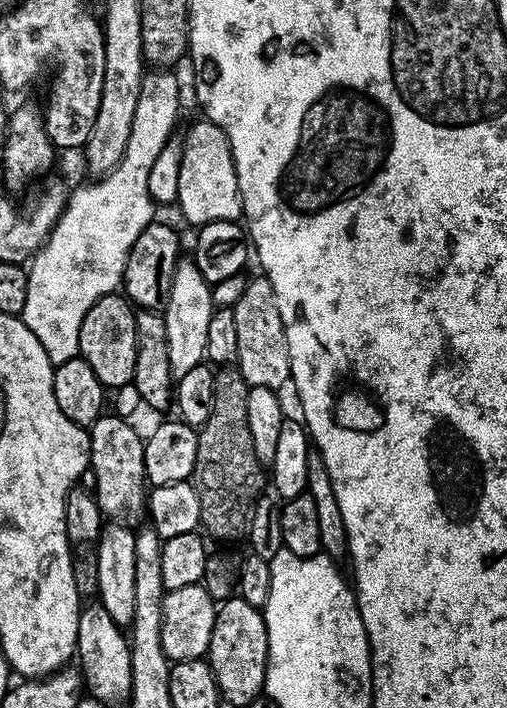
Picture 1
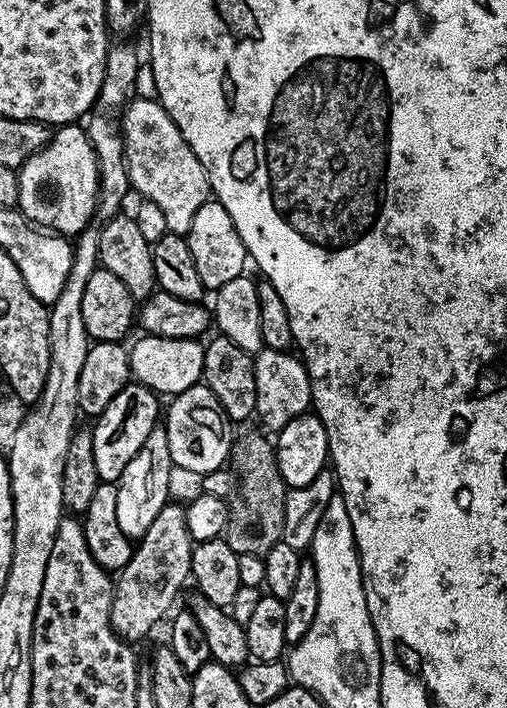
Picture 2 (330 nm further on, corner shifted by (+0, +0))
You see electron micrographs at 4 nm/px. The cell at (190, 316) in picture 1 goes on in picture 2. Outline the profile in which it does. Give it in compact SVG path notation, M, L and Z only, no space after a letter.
M157 426L150 430L150 438L142 442L142 450L126 462L126 470L122 470L118 481L118 526L129 540L141 540L146 530L150 530L150 522L158 518L158 510L169 503L168 487L172 484L172 472L174 465L170 458L168 430L167 427Z

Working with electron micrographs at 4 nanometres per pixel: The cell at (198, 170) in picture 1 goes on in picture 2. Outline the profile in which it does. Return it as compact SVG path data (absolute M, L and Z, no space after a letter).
M157 99L130 101L123 109L120 131L124 134L124 167L128 169L131 191L162 209L168 231L187 237L194 214L210 198L208 175L202 162L198 162L194 150L190 150L186 138L182 138L178 126L174 126Z

